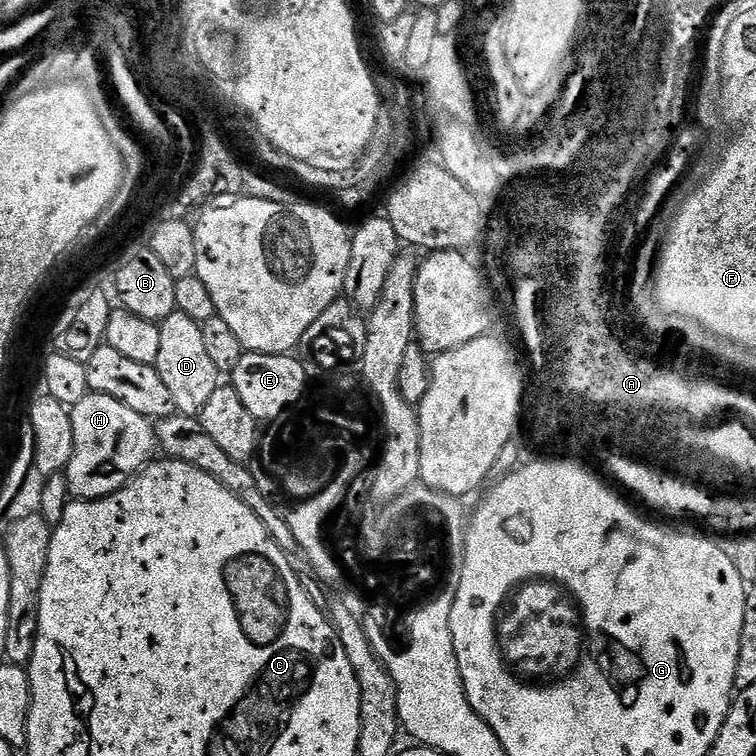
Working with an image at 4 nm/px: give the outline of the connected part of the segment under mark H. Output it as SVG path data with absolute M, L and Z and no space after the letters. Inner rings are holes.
M89 392L70 411L74 426L74 454L70 454L66 475L68 491L75 499L97 500L114 494L157 455L153 421L138 414L138 410L130 410L130 406L122 406L118 398Z

